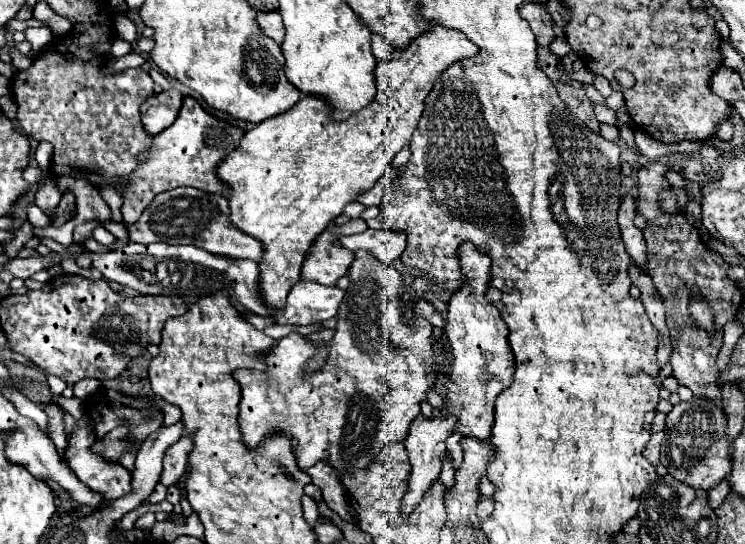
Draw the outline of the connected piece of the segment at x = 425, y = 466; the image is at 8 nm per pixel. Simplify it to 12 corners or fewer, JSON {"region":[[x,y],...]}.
{"region":[[414,419],[400,515],[412,515],[442,471],[440,453],[456,419]]}

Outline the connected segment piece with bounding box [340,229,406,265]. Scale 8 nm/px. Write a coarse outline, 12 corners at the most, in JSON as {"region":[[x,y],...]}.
{"region":[[366,229],[340,237],[350,251],[366,249],[386,265],[406,247],[406,235]]}

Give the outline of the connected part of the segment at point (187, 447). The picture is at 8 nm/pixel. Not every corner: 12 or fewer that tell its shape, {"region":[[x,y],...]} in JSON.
{"region":[[182,437],[164,455],[160,483],[178,485],[186,473],[192,439]]}

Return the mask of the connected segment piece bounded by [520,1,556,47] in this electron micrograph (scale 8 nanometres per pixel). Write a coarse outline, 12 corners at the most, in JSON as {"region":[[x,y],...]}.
{"region":[[524,3],[520,15],[530,23],[538,45],[554,41],[552,17],[536,3]]}

